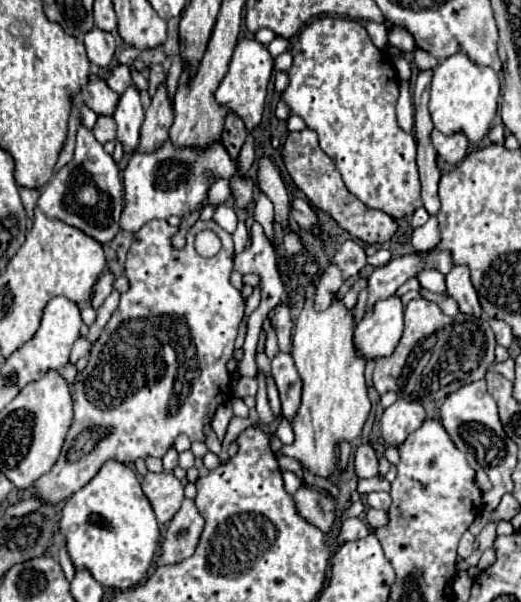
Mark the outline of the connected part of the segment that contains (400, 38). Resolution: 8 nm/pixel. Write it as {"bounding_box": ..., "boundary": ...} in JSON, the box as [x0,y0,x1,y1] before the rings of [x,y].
{"bounding_box":[388,26,416,54],"boundary":[[[394,26],[394,28],[388,32],[388,40],[390,40],[402,54],[416,50],[416,42],[414,42],[414,38],[412,38],[404,28]]]}

